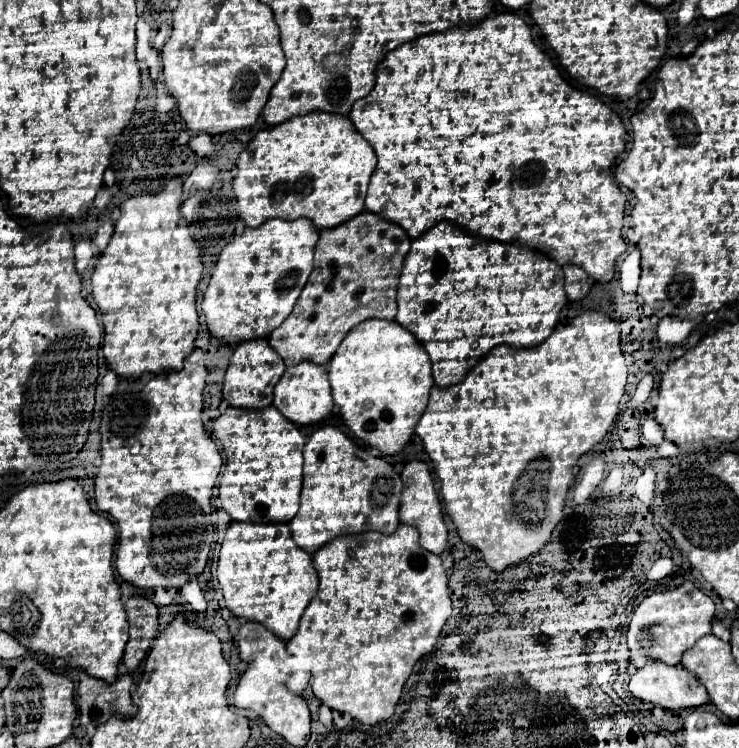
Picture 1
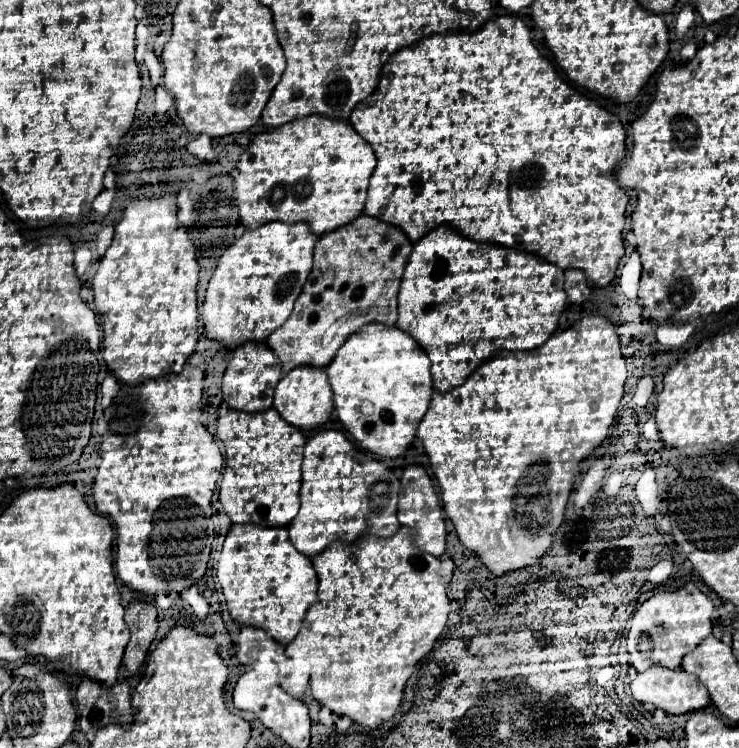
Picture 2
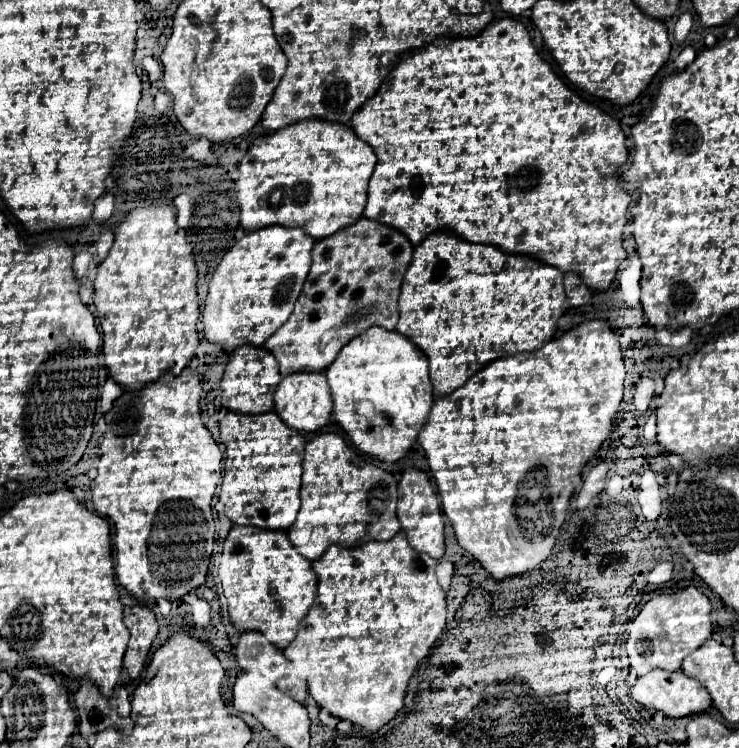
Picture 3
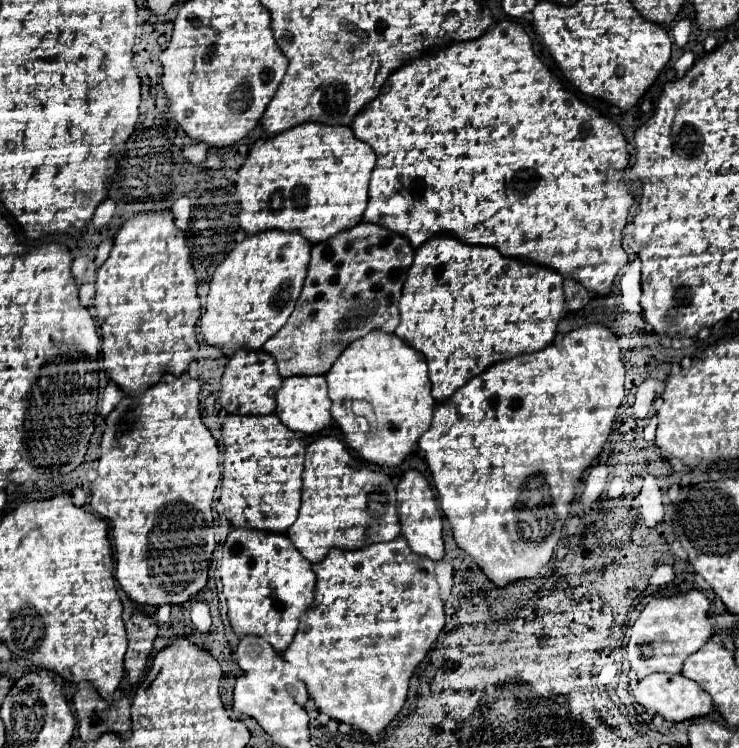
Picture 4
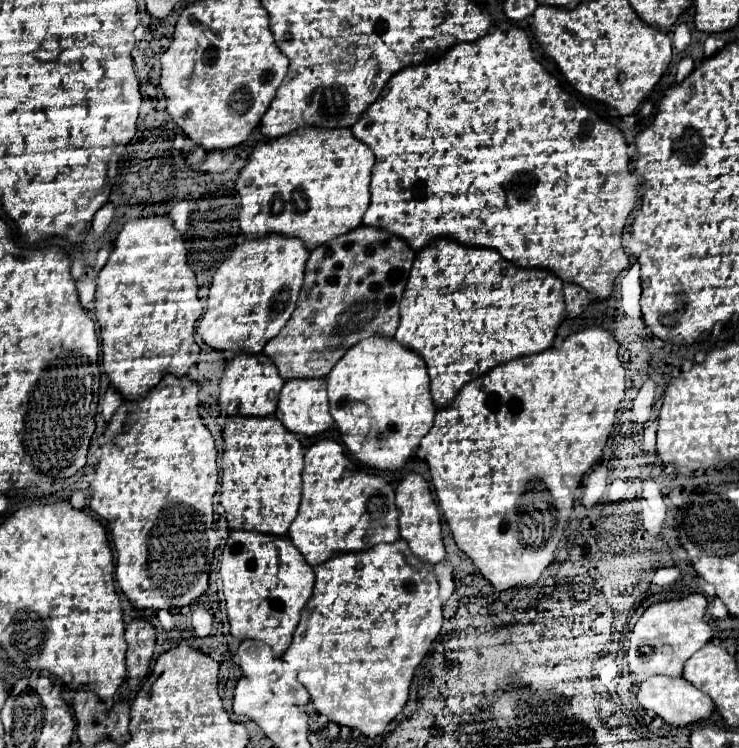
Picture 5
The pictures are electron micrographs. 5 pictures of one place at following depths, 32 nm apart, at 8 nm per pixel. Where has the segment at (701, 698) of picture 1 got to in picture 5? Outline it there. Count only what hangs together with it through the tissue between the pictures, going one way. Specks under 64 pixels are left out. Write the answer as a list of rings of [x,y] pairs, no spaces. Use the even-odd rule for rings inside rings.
[[[652,676],[652,678],[644,680],[638,686],[636,698],[638,698],[642,708],[652,710],[656,716],[660,716],[666,724],[670,724],[674,728],[706,720],[712,714],[712,710],[714,710],[712,698],[708,694],[700,692],[692,682],[688,682],[682,676],[678,676],[678,678],[672,678],[672,676]]]

